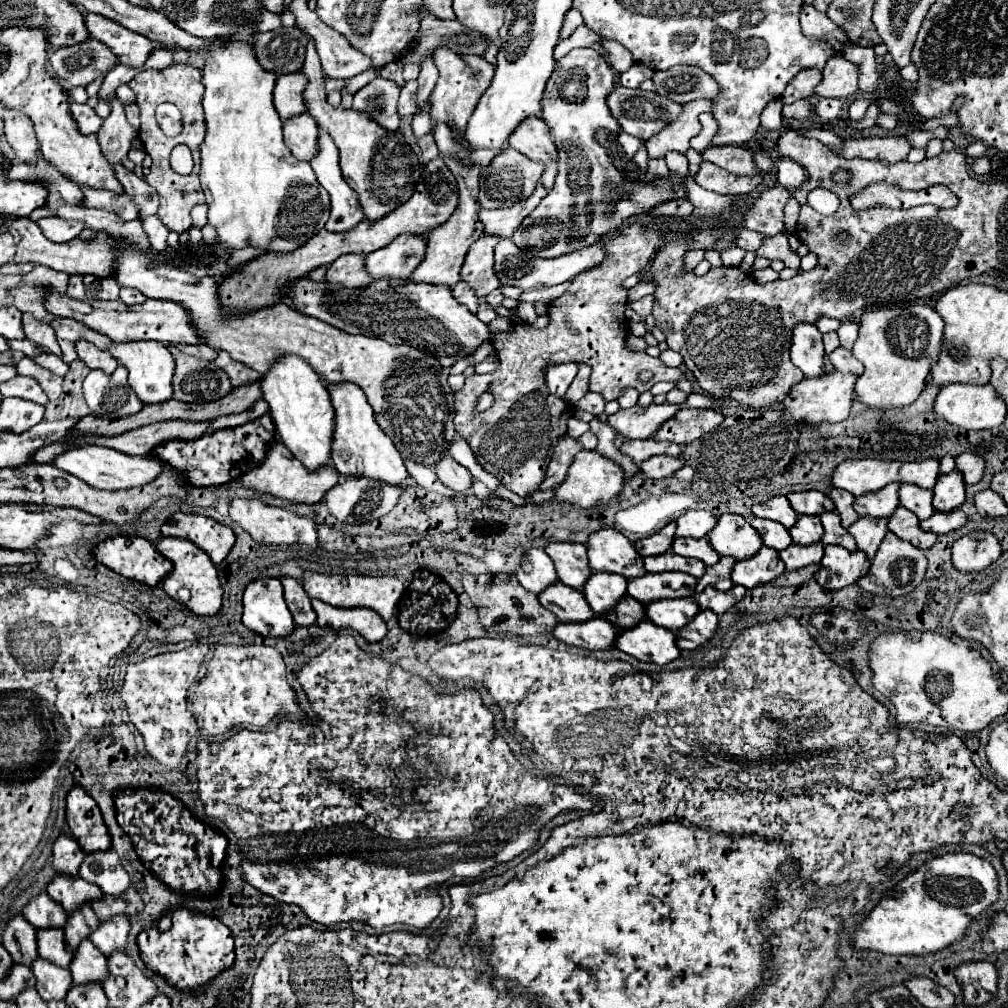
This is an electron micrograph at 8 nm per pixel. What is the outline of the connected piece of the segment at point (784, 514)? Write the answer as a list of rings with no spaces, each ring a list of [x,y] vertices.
[[[773,497],[773,499],[765,501],[765,503],[753,505],[751,511],[753,511],[755,517],[763,517],[763,519],[777,521],[777,523],[785,525],[787,529],[793,527],[795,521],[797,521],[797,513],[795,513],[793,507],[789,505],[787,497]]]

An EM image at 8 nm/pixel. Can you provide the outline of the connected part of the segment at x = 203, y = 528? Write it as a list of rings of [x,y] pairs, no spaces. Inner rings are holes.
[[[193,513],[171,515],[169,521],[161,527],[161,533],[167,537],[181,537],[193,541],[211,557],[215,565],[221,563],[235,545],[235,533],[231,527],[225,527],[211,517]]]

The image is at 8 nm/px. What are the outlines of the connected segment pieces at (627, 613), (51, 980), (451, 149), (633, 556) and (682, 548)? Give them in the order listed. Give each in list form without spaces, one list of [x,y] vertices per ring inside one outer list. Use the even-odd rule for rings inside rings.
[[[625,595],[613,609],[603,613],[603,619],[613,623],[617,629],[629,629],[631,625],[637,625],[637,621],[645,619],[645,607],[633,597]]]
[[[37,957],[31,967],[35,979],[37,979],[37,993],[49,1001],[49,999],[65,999],[65,993],[71,987],[71,973],[69,969],[57,967],[51,961],[43,961]]]
[[[437,123],[433,127],[433,135],[435,135],[435,141],[437,141],[437,147],[439,147],[441,155],[457,157],[457,141],[455,141],[451,129],[447,129],[445,123]]]
[[[613,527],[599,529],[589,535],[587,555],[589,567],[593,571],[617,573],[623,575],[625,579],[641,577],[645,573],[641,565],[643,557],[637,555],[633,543]]]
[[[677,537],[671,543],[671,551],[681,557],[699,559],[705,565],[715,565],[719,561],[719,553],[709,545],[709,541],[705,541],[705,537],[703,539],[679,539]]]

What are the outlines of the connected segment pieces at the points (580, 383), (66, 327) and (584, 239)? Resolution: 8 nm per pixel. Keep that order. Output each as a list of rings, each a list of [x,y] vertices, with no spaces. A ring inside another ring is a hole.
[[[579,365],[579,373],[577,373],[577,377],[573,379],[573,383],[569,385],[569,389],[567,389],[565,397],[563,397],[567,403],[575,405],[575,403],[589,391],[589,375],[591,375],[589,365]]]
[[[55,317],[51,321],[51,327],[57,333],[65,363],[73,363],[73,347],[75,347],[75,341],[79,341],[79,339],[87,339],[87,341],[91,341],[93,345],[97,345],[101,349],[107,349],[111,345],[109,337],[101,337],[101,333],[97,333],[97,331],[89,329],[87,325],[83,325],[79,321],[73,321],[73,319]]]
[[[573,49],[569,55],[565,55],[563,59],[557,61],[553,75],[547,81],[547,87],[543,91],[543,99],[541,99],[541,119],[549,125],[551,133],[553,133],[553,141],[557,145],[557,153],[559,153],[559,171],[555,177],[555,185],[553,189],[547,193],[547,197],[539,203],[537,209],[533,209],[517,227],[517,231],[513,233],[513,243],[519,249],[525,251],[533,251],[533,255],[537,257],[559,257],[577,249],[585,249],[593,243],[597,243],[599,239],[611,235],[617,231],[617,227],[621,227],[627,219],[643,215],[649,211],[649,195],[673,195],[675,199],[683,199],[687,197],[685,191],[685,177],[677,175],[677,173],[669,173],[667,177],[659,177],[657,181],[649,181],[649,183],[635,183],[629,181],[621,175],[621,171],[617,171],[617,167],[613,165],[611,157],[607,155],[607,151],[603,149],[603,145],[595,139],[597,129],[615,129],[617,127],[617,119],[611,115],[609,107],[607,107],[607,97],[613,91],[613,71],[609,67],[609,63],[605,61],[603,55],[599,55],[595,49]]]

